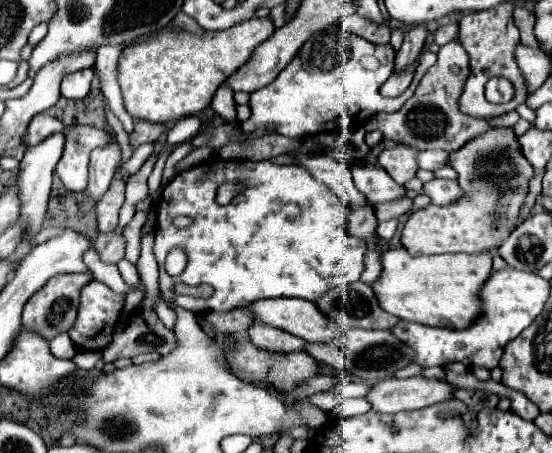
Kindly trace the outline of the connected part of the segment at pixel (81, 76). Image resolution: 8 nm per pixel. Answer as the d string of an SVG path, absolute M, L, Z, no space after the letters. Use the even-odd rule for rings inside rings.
M85 68L73 74L67 74L61 82L61 96L71 100L81 100L87 96L89 86L93 80L93 68Z

